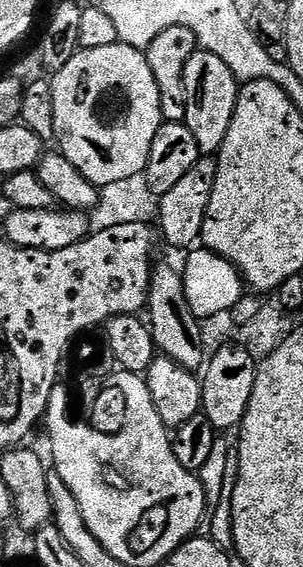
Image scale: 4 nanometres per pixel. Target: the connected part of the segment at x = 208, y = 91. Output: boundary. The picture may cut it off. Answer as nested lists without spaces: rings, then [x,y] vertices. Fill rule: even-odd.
[[[196,49],[195,53],[189,56],[183,73],[183,101],[187,103],[185,125],[189,132],[193,132],[193,140],[197,140],[200,155],[218,155],[225,140],[225,132],[229,132],[229,120],[233,120],[233,108],[237,104],[240,85],[229,64],[213,56],[213,52]]]

